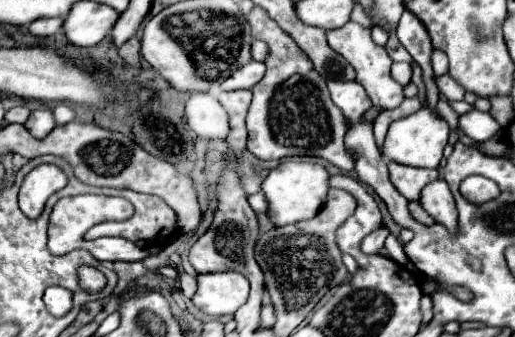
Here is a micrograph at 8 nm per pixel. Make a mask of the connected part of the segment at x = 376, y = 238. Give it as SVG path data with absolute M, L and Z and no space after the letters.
M380 227L380 229L372 231L372 233L370 233L370 235L366 235L366 237L362 239L362 243L360 243L362 253L366 253L366 255L380 253L380 249L384 247L386 237L388 237L388 229L386 229L386 227Z

